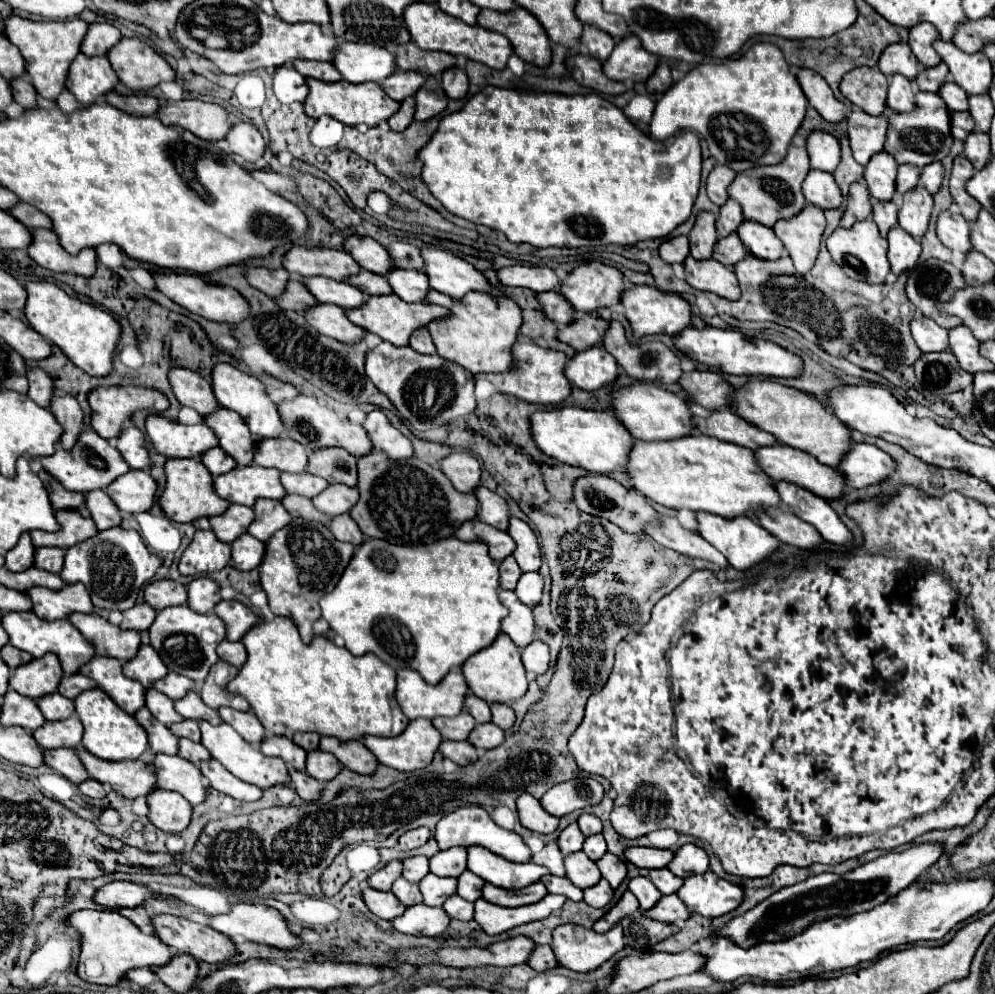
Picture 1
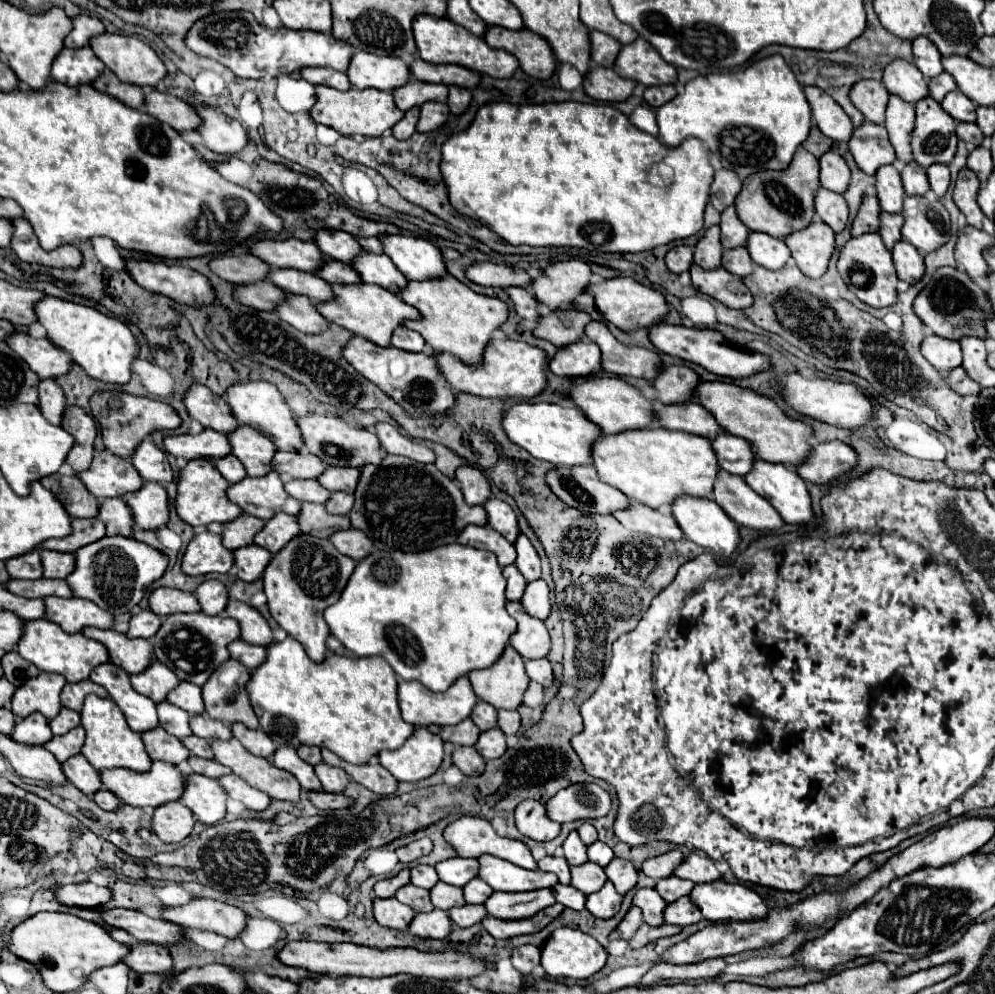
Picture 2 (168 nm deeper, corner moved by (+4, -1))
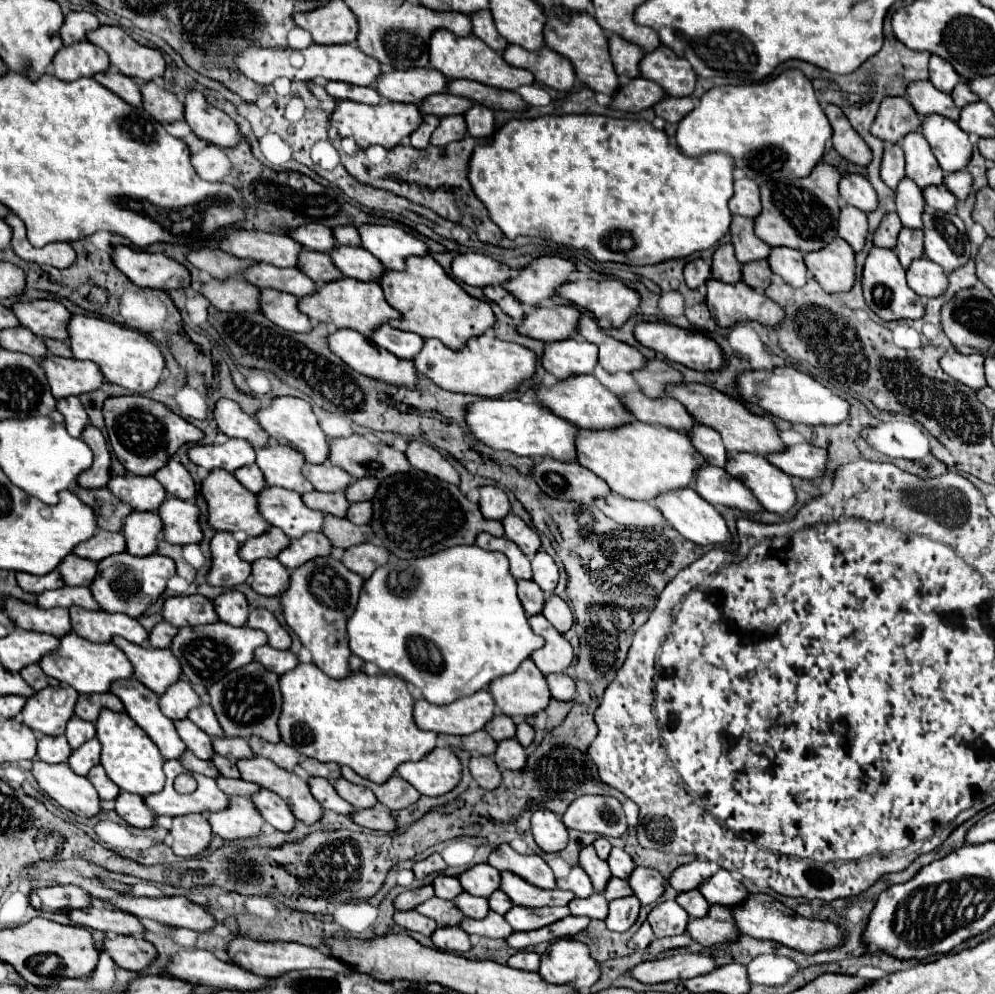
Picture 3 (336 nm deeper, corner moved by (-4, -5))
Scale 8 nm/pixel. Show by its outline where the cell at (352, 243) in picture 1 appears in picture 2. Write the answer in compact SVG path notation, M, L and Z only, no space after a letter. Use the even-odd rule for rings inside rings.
M320 229L314 243L322 249L322 253L330 259L342 261L352 265L354 257L358 257L358 253L364 253L362 247L358 247L356 237L348 235L346 231L332 231L332 229Z

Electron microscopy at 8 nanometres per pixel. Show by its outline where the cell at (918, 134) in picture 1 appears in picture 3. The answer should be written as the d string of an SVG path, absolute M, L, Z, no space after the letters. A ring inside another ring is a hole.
M930 115L922 121L922 135L946 173L962 171L968 165L972 145L968 135L954 121L942 115Z

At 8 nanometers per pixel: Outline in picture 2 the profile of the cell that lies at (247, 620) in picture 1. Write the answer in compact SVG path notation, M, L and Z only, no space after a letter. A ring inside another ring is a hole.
M230 601L224 611L228 617L238 619L242 641L252 643L252 645L262 645L262 647L266 647L274 641L266 619L254 607L250 607L242 601Z

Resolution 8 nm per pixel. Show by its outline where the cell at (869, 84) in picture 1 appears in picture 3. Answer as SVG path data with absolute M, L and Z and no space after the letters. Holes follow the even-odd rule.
M886 97L882 101L876 121L870 127L870 133L886 143L900 143L906 133L920 131L920 117L904 97Z

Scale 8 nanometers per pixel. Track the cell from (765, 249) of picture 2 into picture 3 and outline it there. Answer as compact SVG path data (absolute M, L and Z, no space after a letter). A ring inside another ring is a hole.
M776 247L770 251L768 263L772 267L772 273L780 275L784 283L790 287L802 287L808 281L808 271L804 265L804 255L800 251L788 249L788 247Z

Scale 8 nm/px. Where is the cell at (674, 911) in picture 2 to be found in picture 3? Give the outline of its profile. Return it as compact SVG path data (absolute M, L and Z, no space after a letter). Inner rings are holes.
M712 905L710 913L702 919L690 919L688 933L702 947L720 947L724 943L734 943L740 937L730 909L720 905Z

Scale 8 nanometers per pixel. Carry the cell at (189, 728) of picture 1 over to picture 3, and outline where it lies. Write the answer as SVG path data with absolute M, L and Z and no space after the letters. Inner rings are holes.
M214 755L214 765L218 767L218 771L224 775L224 777L230 777L230 779L238 779L240 773L238 773L238 767L234 761L226 759L226 757L220 757L220 755Z

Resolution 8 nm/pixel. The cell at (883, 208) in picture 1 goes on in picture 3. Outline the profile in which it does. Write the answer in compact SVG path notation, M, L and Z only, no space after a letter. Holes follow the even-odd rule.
M904 227L900 231L898 245L896 245L894 253L898 255L898 259L900 259L900 263L902 263L904 269L908 269L914 259L924 257L924 253L922 253L922 237L924 237L924 233L920 229L908 229L908 227Z

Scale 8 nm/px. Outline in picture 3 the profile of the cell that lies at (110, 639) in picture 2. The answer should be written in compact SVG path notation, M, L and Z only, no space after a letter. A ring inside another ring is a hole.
M114 637L114 645L126 653L134 667L134 677L158 695L166 693L166 689L174 685L182 675L182 667L170 649L144 649L142 645L134 645L122 637Z

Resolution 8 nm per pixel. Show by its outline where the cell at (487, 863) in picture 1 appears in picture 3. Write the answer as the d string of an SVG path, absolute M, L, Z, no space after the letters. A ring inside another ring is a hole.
M502 873L502 887L500 887L514 905L520 907L556 907L556 905L568 905L574 899L574 893L562 891L562 889L540 889L524 879L520 879L514 873Z

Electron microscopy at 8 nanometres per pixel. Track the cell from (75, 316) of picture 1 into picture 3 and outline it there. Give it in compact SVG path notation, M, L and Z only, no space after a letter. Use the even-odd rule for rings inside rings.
M74 315L68 323L68 333L70 333L68 343L72 347L74 357L94 361L104 373L104 379L108 383L116 383L140 395L152 391L160 383L164 371L164 357L160 349L144 333L106 319L86 315Z

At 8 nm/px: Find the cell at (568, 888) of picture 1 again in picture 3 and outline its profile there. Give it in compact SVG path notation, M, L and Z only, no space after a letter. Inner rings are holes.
M594 893L588 899L574 899L568 907L572 915L584 915L590 919L604 919L608 915L608 901L600 893Z

